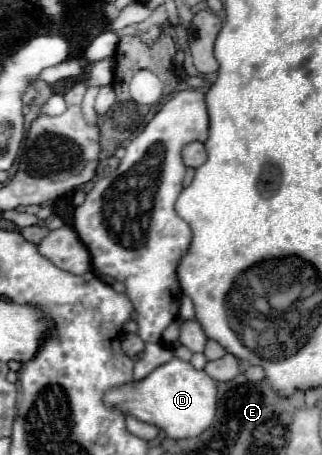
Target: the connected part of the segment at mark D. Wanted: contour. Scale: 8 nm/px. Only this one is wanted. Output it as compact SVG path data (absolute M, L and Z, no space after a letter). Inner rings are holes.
M173 358L155 368L145 380L107 392L105 404L119 408L125 414L133 414L143 422L155 424L171 438L191 438L199 436L199 432L205 432L213 424L217 412L217 382L203 370L195 370L189 362Z

